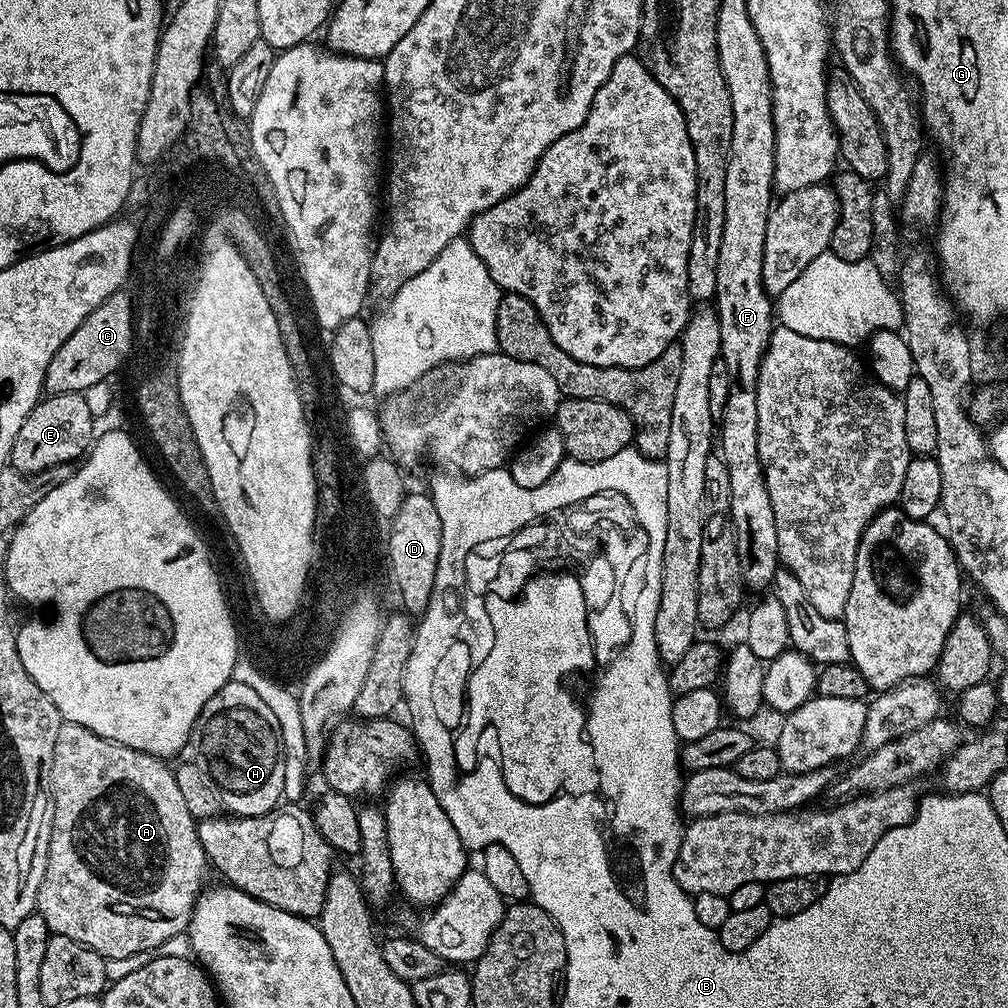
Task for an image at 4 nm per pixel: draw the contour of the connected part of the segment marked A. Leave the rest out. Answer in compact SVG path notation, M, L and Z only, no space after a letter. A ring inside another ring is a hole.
M61 723L58 739L54 741L54 758L50 769L52 833L48 843L46 870L42 874L42 886L38 886L36 911L42 914L42 918L46 918L46 926L52 933L74 938L74 942L90 946L90 950L94 950L105 960L130 958L139 952L152 952L158 946L162 946L162 942L181 935L192 920L196 899L200 897L206 884L204 879L207 878L208 872L210 873L210 865L202 850L202 842L198 842L196 837L198 821L192 817L186 801L182 799L182 793L178 791L175 771L164 764L167 763L161 757L151 756L142 750L134 750L130 746L115 744L112 740L86 730L86 726L77 724Z

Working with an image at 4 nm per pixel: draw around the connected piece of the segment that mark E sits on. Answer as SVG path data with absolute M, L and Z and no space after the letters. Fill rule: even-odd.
M82 392L45 395L36 403L34 410L26 414L26 422L22 422L18 438L14 438L10 457L11 467L27 474L41 472L50 466L79 461L94 443L96 424L97 421L90 414L90 406L86 406L86 398Z

